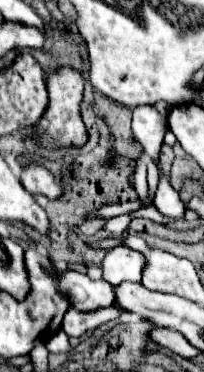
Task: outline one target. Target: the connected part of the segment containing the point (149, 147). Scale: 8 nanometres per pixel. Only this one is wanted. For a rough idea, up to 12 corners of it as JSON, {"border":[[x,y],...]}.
{"border":[[136,106],[132,132],[148,156],[158,154],[168,130],[152,106]]}

